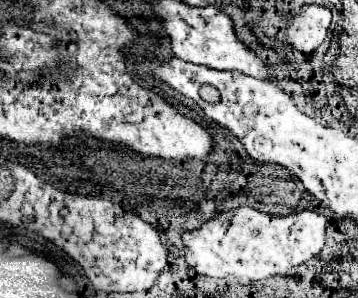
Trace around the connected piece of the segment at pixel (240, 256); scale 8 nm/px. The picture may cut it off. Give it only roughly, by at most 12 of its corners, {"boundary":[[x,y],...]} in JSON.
{"boundary":[[222,210],[182,230],[202,276],[258,282],[318,256],[328,220]]}

